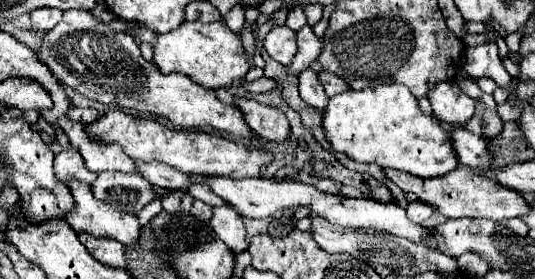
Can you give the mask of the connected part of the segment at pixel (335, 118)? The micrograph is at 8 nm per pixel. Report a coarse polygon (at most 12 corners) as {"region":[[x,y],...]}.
{"region":[[400,83],[334,95],[334,151],[418,177],[460,165]]}

